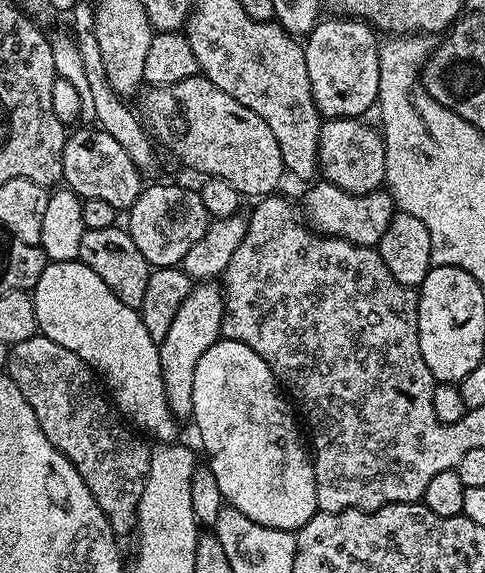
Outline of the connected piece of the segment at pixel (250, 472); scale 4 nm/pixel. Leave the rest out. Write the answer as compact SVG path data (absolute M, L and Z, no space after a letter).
M222 338L214 342L211 350L199 358L199 366L195 366L191 420L197 423L201 444L209 455L207 466L215 474L215 482L219 482L222 501L228 507L239 510L239 514L247 514L251 522L259 522L259 526L296 534L307 522L311 522L319 509L315 498L315 474L310 449L303 439L298 417L295 412L293 417L289 409L290 401L281 400L281 396L283 392L277 377L267 362L263 362L263 358L251 350L251 346Z

